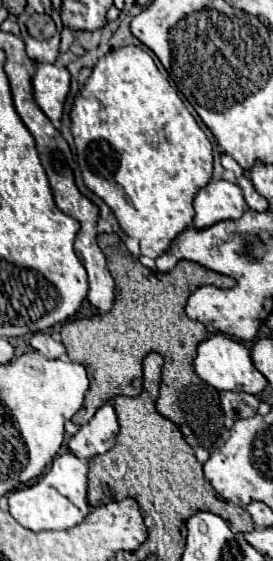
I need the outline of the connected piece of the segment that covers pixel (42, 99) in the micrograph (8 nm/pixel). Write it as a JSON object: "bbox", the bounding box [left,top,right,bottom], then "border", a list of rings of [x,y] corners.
{"bbox":[32,65,70,121],"border":[[[36,65],[36,75],[32,79],[34,99],[38,107],[46,113],[50,121],[60,121],[64,111],[64,101],[70,91],[70,73],[62,65]]]}

